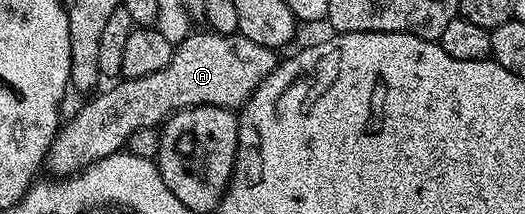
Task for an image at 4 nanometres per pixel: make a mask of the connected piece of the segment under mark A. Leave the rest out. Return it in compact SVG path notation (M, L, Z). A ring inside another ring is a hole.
M193 31L183 38L163 71L118 80L110 84L113 86L106 93L98 92L89 99L94 101L87 102L70 121L68 118L58 128L57 137L49 148L47 169L53 172L50 174L64 179L99 159L120 153L133 132L143 127L157 129L180 109L214 105L240 110L259 83L263 83L279 64L278 54L259 43L251 43L242 33L204 32Z

